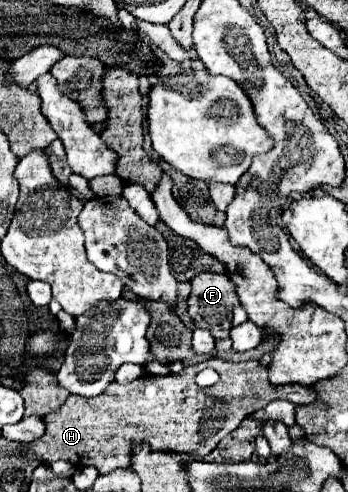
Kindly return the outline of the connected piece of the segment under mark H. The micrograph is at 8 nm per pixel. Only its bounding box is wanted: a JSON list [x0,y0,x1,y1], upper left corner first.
[19,359,315,475]

